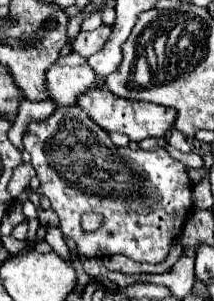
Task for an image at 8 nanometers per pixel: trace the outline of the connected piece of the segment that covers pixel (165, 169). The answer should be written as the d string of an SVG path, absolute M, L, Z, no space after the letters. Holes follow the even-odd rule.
M79 105L59 109L43 121L31 121L25 131L25 149L31 153L31 165L41 181L37 195L45 195L49 199L51 209L59 217L61 233L75 241L77 251L83 257L125 255L139 263L165 261L175 235L183 229L185 215L193 207L193 185L185 173L185 165L173 159L167 149L155 147L149 151L133 151L129 147L117 147L111 143L109 135L103 133L103 129L87 121L87 115L79 109ZM93 211L103 217L103 223L95 231L83 231L81 217Z

